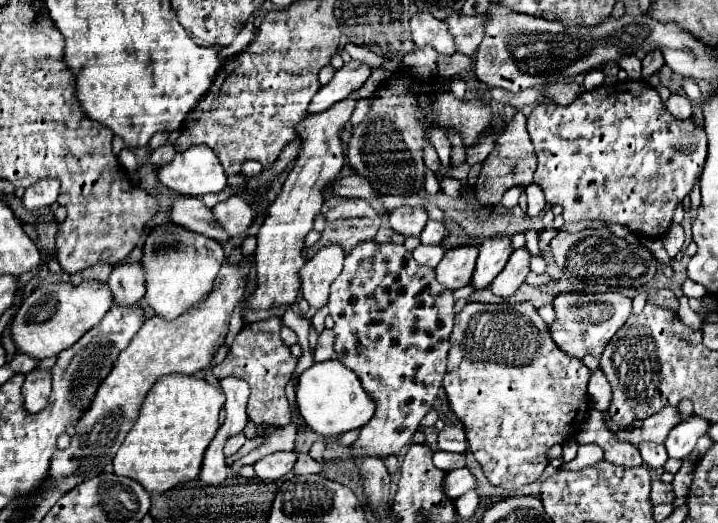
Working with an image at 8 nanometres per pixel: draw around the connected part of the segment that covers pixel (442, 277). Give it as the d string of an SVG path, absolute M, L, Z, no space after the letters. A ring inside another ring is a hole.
M458 246L450 248L440 264L436 266L436 280L448 290L462 288L472 278L472 268L476 264L478 248L476 246Z

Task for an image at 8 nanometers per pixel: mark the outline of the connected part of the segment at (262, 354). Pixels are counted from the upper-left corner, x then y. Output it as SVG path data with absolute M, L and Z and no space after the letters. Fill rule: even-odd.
M262 320L254 324L246 324L238 336L234 338L228 356L224 362L216 364L212 368L212 374L216 378L240 378L248 382L250 386L250 398L248 398L248 418L256 424L274 424L274 426L286 426L290 422L290 406L284 394L284 386L288 384L298 358L290 352L288 346L280 340L280 320Z

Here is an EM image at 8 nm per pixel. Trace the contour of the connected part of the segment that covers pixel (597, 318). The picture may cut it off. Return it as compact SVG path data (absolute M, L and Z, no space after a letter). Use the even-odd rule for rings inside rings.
M620 292L606 294L560 294L554 300L556 322L550 326L552 338L556 344L568 354L578 356L580 360L586 354L600 356L608 344L608 340L622 328L622 324L632 314L632 300Z

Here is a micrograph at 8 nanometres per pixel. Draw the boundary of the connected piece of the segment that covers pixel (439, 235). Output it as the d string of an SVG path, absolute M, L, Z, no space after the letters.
M428 220L424 232L420 234L420 242L422 244L442 244L442 238L444 238L444 224Z

